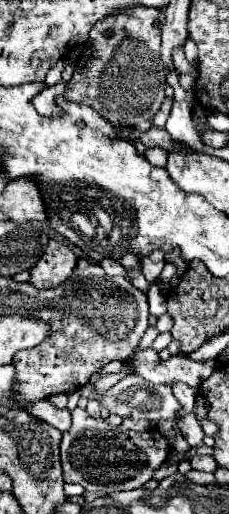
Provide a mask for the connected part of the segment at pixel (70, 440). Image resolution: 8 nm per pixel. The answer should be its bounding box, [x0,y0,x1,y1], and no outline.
[61,410,169,492]

